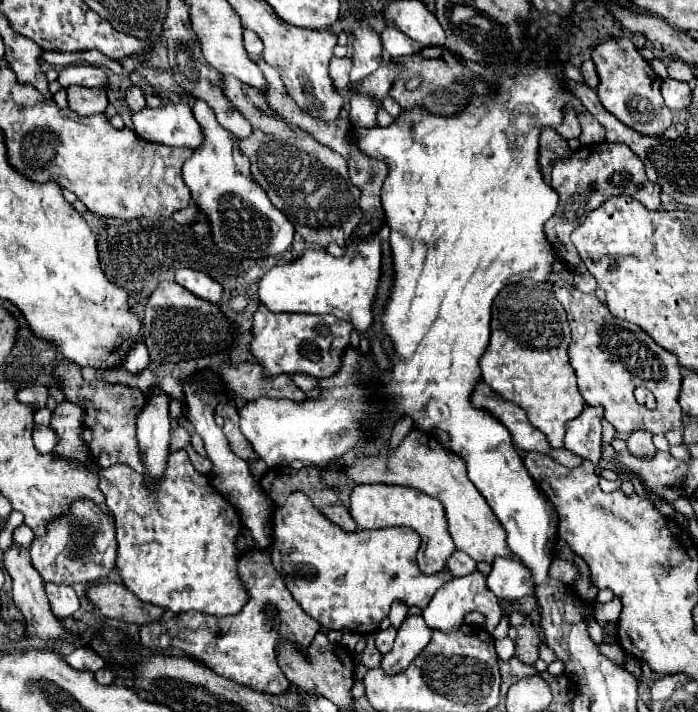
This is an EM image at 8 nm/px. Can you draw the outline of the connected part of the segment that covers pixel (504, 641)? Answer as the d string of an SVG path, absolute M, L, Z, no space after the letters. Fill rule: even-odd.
M508 636L498 639L495 643L497 655L501 660L507 661L515 655L515 643Z

